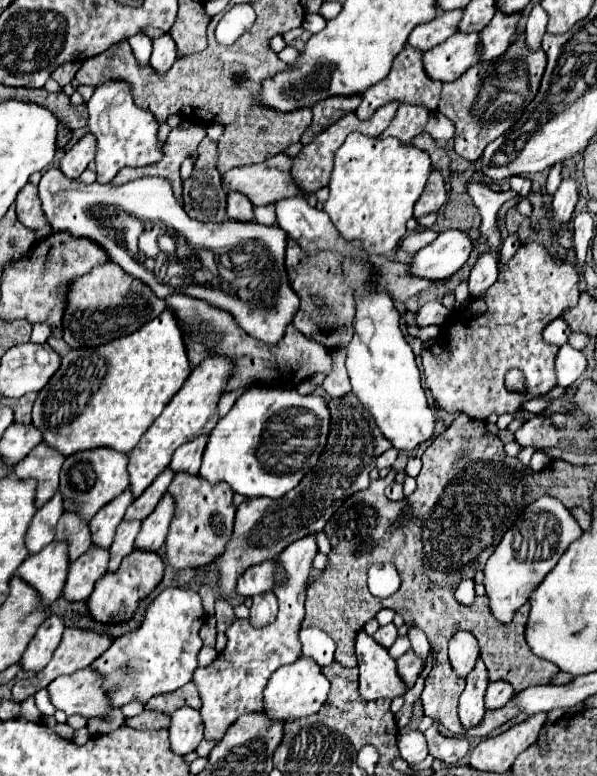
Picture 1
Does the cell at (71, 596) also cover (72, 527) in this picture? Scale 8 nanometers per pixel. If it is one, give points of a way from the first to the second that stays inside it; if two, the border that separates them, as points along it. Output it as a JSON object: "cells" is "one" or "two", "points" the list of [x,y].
{"cells":"two","points":[[70,563],[75,562],[78,558],[80,558],[80,556],[82,556],[82,554],[85,554],[93,545]]}

